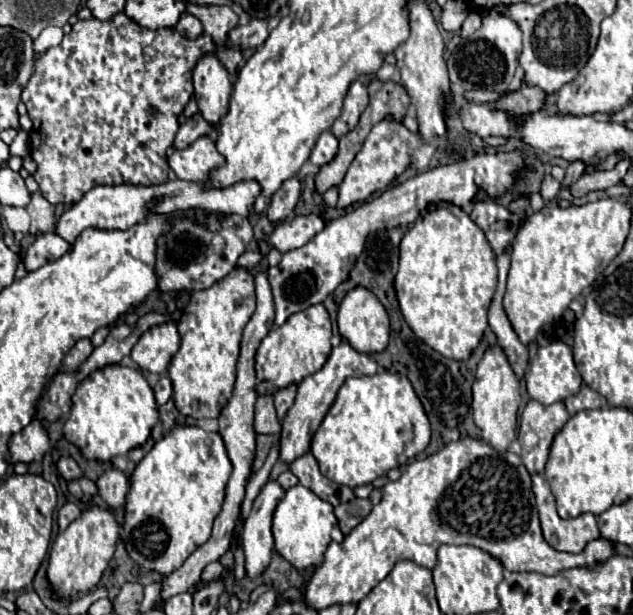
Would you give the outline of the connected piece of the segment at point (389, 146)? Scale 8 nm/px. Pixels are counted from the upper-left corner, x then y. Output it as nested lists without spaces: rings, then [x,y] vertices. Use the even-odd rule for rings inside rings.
[[[398,121],[376,123],[368,133],[360,153],[348,167],[344,181],[340,183],[338,207],[340,209],[350,207],[354,203],[366,201],[376,191],[384,191],[396,177],[400,177],[406,171],[406,167],[410,165],[410,151],[414,151],[418,145],[420,145],[420,139],[412,131],[408,131],[402,123]]]

